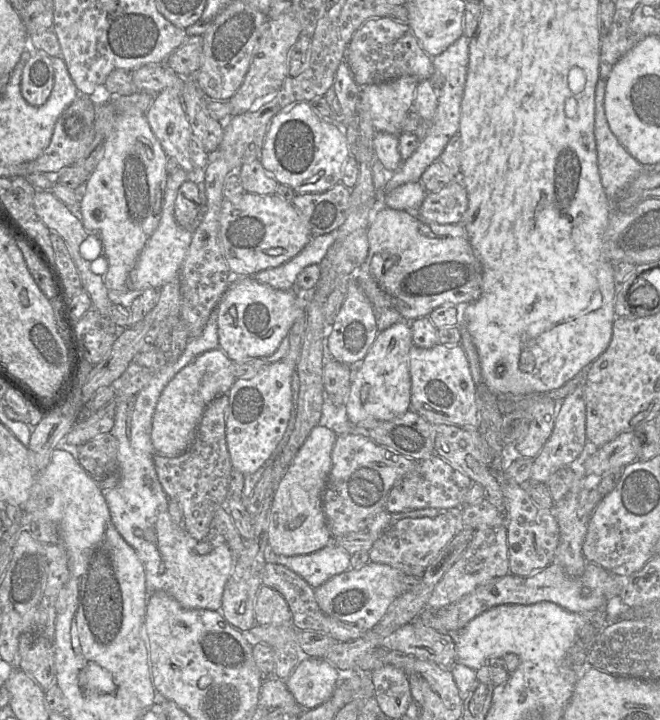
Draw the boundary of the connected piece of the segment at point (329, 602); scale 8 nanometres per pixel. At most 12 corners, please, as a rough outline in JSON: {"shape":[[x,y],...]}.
{"shape":[[366,563],[314,594],[320,609],[372,629],[400,595],[400,570]]}

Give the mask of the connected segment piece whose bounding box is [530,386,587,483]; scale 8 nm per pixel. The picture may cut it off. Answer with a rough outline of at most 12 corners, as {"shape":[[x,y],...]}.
{"shape":[[582,386],[562,400],[530,480],[546,483],[586,442]]}

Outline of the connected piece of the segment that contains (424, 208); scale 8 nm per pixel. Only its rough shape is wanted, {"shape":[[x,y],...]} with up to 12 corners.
{"shape":[[459,179],[427,193],[418,212],[437,224],[463,222],[467,192]]}

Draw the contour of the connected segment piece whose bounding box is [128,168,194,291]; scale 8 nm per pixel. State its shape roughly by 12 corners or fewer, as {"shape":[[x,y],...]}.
{"shape":[[188,174],[168,175],[159,225],[129,274],[128,288],[176,279],[194,231],[175,218]]}

